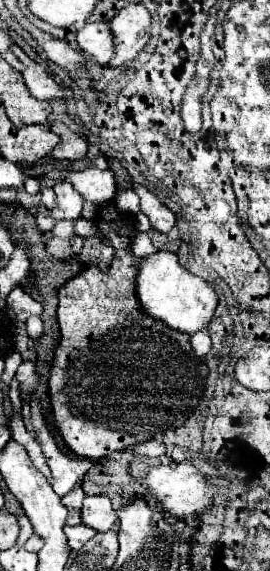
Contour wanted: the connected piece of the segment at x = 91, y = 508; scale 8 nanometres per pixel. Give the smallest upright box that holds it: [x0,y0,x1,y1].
[81,495,117,533]

